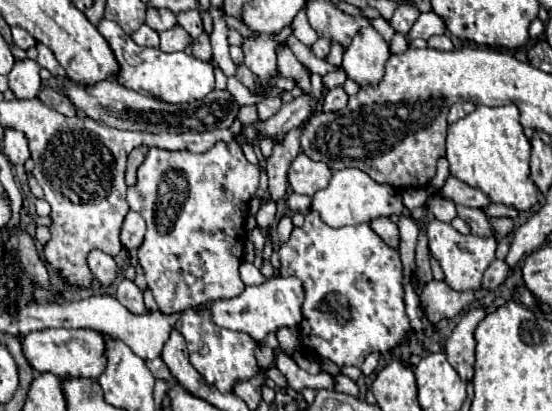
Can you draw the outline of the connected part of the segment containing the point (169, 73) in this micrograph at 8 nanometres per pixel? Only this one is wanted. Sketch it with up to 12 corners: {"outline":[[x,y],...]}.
{"outline":[[113,20],[97,30],[117,82],[169,104],[215,88],[211,62],[141,48]]}

